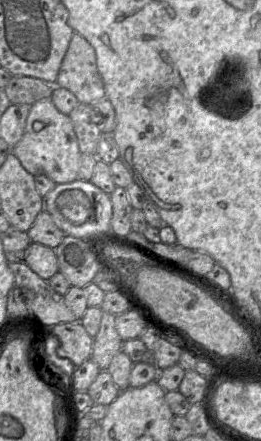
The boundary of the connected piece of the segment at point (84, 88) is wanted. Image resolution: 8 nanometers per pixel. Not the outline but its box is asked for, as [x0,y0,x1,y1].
[56,33,105,105]

